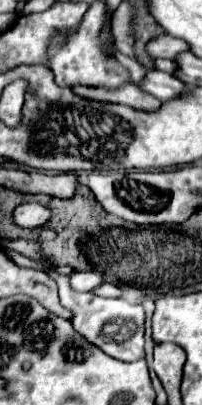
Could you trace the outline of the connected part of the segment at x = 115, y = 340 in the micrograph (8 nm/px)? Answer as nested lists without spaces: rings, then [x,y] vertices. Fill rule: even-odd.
[[[61,276],[61,288],[59,298],[65,308],[71,310],[71,324],[75,326],[75,332],[93,346],[99,346],[107,356],[121,360],[121,362],[137,362],[139,358],[145,358],[143,352],[143,324],[145,324],[145,312],[143,306],[131,304],[123,298],[101,298],[93,292],[75,292],[69,288],[67,278]]]

